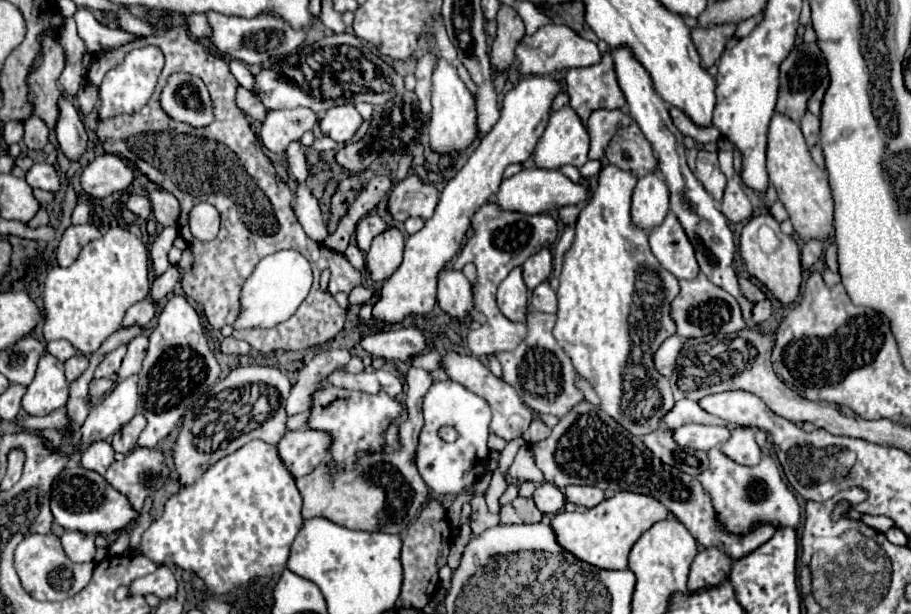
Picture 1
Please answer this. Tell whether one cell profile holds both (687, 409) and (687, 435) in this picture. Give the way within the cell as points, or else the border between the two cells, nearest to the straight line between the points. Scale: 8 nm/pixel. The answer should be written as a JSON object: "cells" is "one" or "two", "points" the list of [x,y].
{"cells":"two","points":[[673,431],[677,430],[678,428],[681,428],[682,426],[685,426],[686,424],[693,423],[726,427],[728,430],[731,431]]}

